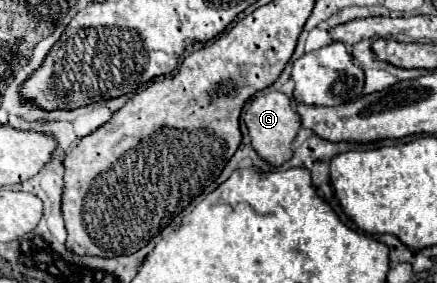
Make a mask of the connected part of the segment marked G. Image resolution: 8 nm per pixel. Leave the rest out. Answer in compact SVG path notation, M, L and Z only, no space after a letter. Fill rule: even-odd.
M270 91L264 93L260 97L256 97L252 101L252 105L248 107L246 115L244 115L244 123L250 131L252 137L252 147L258 151L258 155L266 161L270 161L272 165L282 165L286 161L292 159L292 141L298 135L300 129L300 115L294 111L292 107L292 99L286 97L280 91Z

